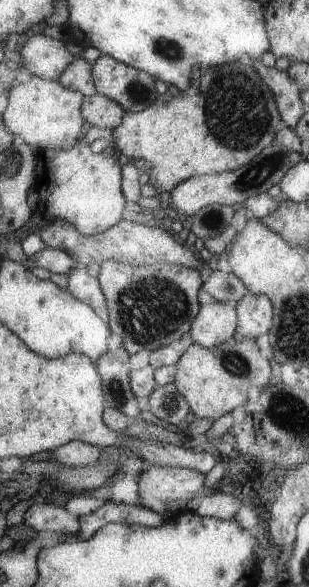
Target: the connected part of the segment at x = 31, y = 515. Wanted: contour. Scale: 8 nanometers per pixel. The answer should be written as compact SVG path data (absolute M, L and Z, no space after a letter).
M33 503L28 506L24 510L22 523L35 532L53 530L53 532L68 534L69 537L75 536L80 529L76 516L69 514L62 507L47 503Z

